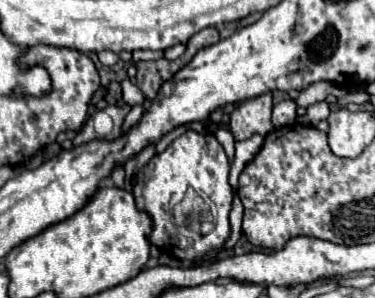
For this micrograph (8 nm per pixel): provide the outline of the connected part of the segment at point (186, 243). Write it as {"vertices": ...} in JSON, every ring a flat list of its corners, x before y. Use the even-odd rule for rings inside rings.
{"vertices":[[185,131,181,137,177,137,163,153,155,155,139,173,135,179,133,195,137,201,139,209,145,209,151,219,153,219,153,233,151,233,151,243,157,245,161,251,181,259,181,261,201,261,209,251,219,251,225,247,231,225,229,225,229,211,231,211,231,201,233,201,233,191,229,185,229,159,221,147,221,143,215,139,213,133,197,133,197,131],[192,187,195,192,204,200,207,205,208,200,213,201,215,209,217,207,217,217,213,231,207,235,200,235,199,239,192,239,182,232,179,232,171,218,174,218,173,210,170,210,169,199,171,193,177,189,187,189]]}

